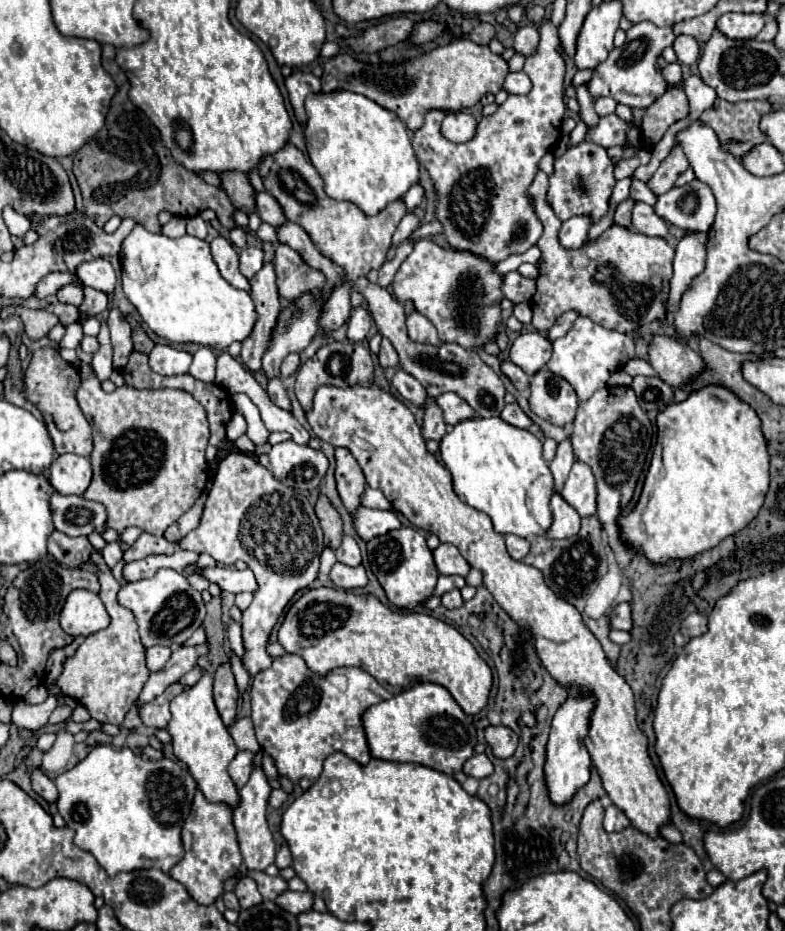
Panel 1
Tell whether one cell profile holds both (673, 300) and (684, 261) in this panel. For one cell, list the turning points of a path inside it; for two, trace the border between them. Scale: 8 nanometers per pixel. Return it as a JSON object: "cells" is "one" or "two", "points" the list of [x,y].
{"cells":"one","points":[[680,281]]}

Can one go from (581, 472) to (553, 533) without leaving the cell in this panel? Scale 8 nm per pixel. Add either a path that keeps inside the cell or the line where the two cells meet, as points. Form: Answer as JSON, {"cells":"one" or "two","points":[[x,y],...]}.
{"cells":"two","points":[[560,492],[560,495],[570,505],[572,505],[572,507],[574,507],[576,511],[578,511],[581,518]]}

